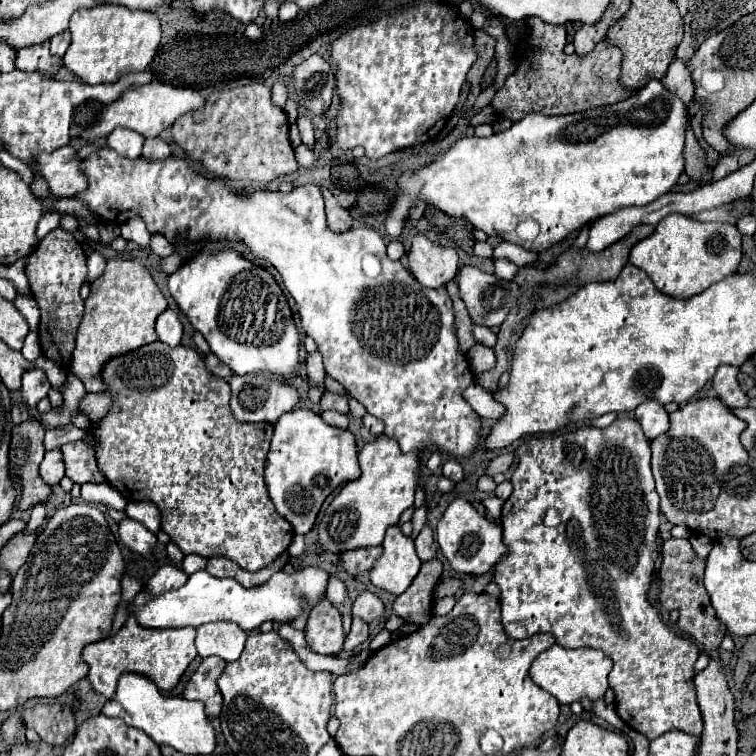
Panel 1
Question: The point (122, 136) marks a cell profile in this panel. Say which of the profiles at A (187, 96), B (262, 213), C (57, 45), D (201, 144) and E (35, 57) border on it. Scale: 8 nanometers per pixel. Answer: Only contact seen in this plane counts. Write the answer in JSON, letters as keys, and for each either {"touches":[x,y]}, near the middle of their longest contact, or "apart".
{"A":{"touches":[127,128]},"B":{"touches":[119,154]},"C":"apart","D":"apart","E":"apart"}

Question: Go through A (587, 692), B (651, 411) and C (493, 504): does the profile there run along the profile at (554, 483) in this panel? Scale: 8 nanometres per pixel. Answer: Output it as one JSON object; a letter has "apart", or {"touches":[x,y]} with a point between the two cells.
{"A":{"touches":[591,648]},"B":{"touches":[643,430]},"C":{"touches":[501,509]}}

